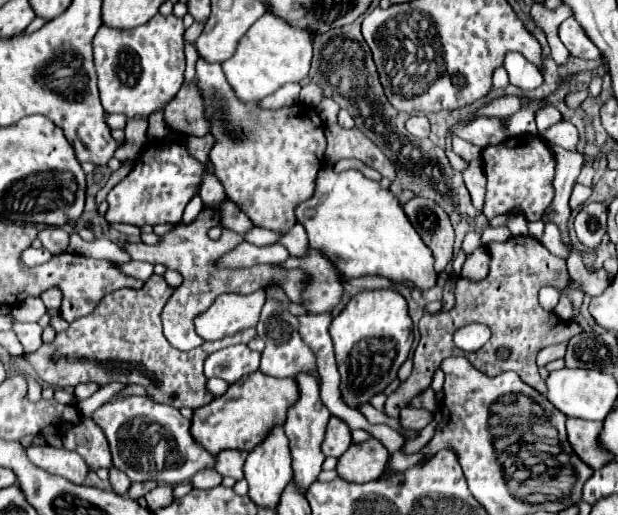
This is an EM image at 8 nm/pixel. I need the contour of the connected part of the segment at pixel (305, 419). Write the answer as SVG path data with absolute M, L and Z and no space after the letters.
M302 373L296 377L298 387L300 387L300 399L290 407L288 419L284 425L284 431L290 439L290 451L292 451L292 469L294 469L294 483L300 489L300 493L306 493L308 487L318 479L324 463L324 455L320 451L320 443L324 439L324 429L330 419L330 411L324 407L320 399L320 389L318 381L310 373Z

